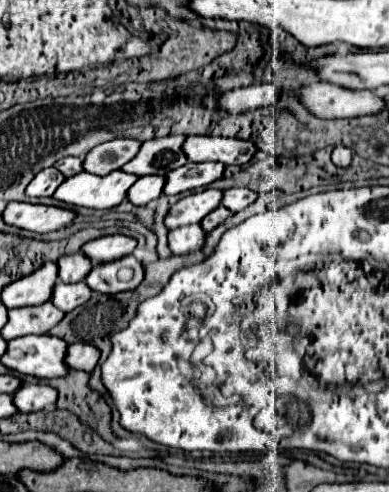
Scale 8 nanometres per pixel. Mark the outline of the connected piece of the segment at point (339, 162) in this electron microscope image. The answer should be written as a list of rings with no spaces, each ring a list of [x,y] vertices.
[[[335,147],[333,153],[331,153],[331,161],[337,167],[347,167],[351,163],[351,149],[347,149],[347,147]]]

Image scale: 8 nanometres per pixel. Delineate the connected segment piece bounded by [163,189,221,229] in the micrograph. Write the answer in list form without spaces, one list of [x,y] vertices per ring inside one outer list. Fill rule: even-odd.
[[[205,189],[201,193],[187,195],[179,199],[165,215],[165,227],[175,229],[181,225],[201,223],[201,219],[221,205],[221,191],[219,189]]]

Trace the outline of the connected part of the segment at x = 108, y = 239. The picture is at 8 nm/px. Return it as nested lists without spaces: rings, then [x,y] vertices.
[[[105,235],[105,237],[85,243],[85,247],[81,247],[81,251],[91,259],[93,265],[99,265],[99,263],[117,261],[117,259],[133,253],[135,245],[137,245],[137,241],[133,237]]]

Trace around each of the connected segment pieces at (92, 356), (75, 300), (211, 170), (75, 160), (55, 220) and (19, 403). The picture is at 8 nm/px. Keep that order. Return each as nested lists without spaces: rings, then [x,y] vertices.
[[[69,345],[67,347],[67,355],[65,355],[65,365],[69,369],[75,369],[75,371],[85,371],[85,373],[91,373],[93,367],[97,365],[99,361],[99,351],[95,347],[89,347],[89,345]]]
[[[59,281],[53,287],[51,303],[65,313],[65,311],[73,311],[81,303],[85,303],[89,297],[91,297],[91,289],[83,281],[75,283],[75,285],[65,285]]]
[[[217,161],[205,163],[185,163],[177,171],[171,171],[165,177],[165,195],[179,195],[183,191],[191,191],[197,187],[207,187],[223,175],[225,165]]]
[[[63,157],[53,165],[57,171],[61,171],[65,177],[73,177],[83,171],[83,161],[79,157]]]
[[[9,203],[3,211],[3,221],[7,225],[35,231],[35,233],[49,233],[57,231],[73,221],[75,213],[61,207],[47,207],[47,205],[31,205],[31,203]]]
[[[21,385],[13,393],[13,405],[21,413],[53,409],[55,401],[57,401],[57,391],[53,391],[53,387],[49,385]]]

